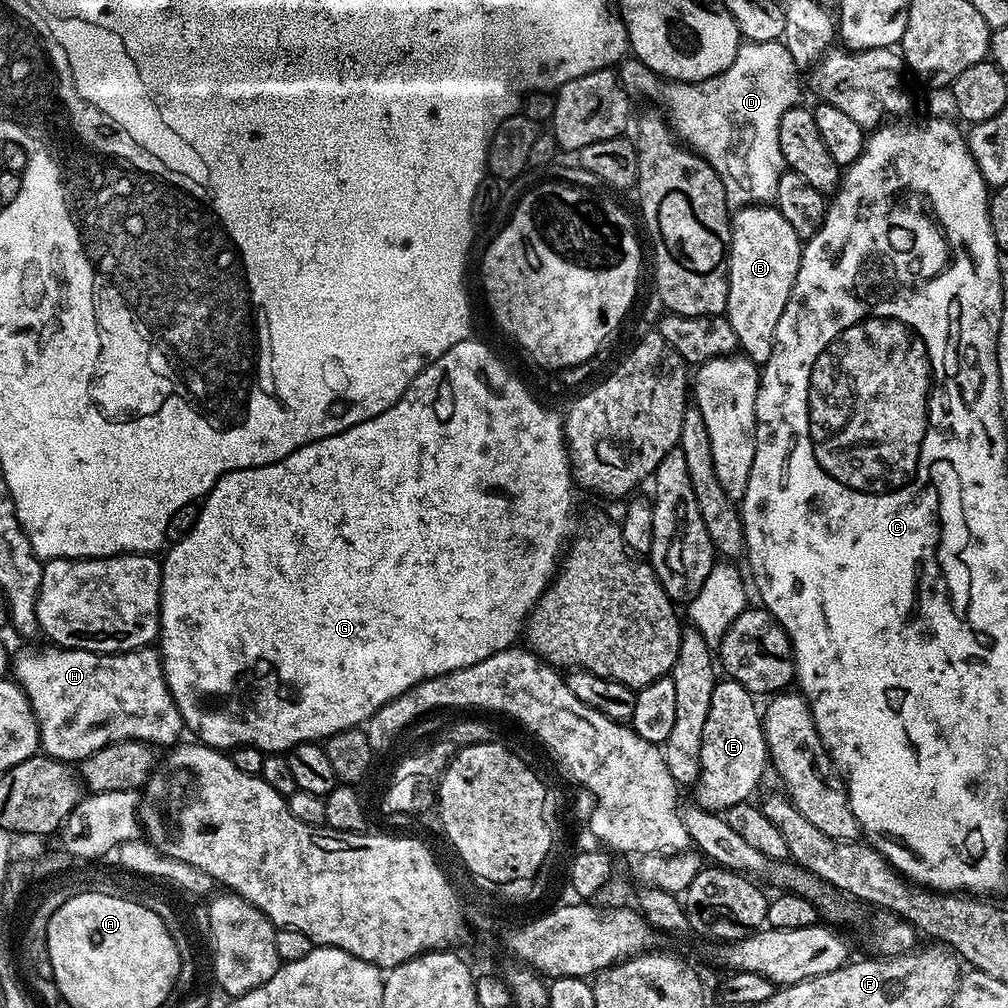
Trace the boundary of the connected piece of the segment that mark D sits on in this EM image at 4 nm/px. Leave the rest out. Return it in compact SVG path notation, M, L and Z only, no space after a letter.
M771 40L757 44L741 43L735 62L726 70L722 70L722 74L705 80L667 84L635 58L625 59L619 65L618 75L621 84L629 93L641 92L642 95L664 104L663 111L672 131L715 170L726 190L728 203L733 209L745 208L747 204L766 204L775 201L778 182L786 170L782 146L778 142L780 119L782 114L786 114L786 110L801 103L799 76L802 76L802 72L797 68L790 50L783 42Z

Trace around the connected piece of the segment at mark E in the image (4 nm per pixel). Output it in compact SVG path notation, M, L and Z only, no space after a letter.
M724 678L716 683L714 686L714 698L710 698L710 714L706 714L706 727L702 730L702 754L700 755L700 779L695 785L696 800L694 800L695 807L705 808L707 812L715 812L717 814L727 813L729 808L734 807L736 804L742 804L753 799L752 796L756 792L756 787L760 784L760 779L764 776L764 771L769 771L770 757L768 754L768 743L764 737L764 721L762 719L761 709L756 708L757 697L753 693L748 692L738 682Z

